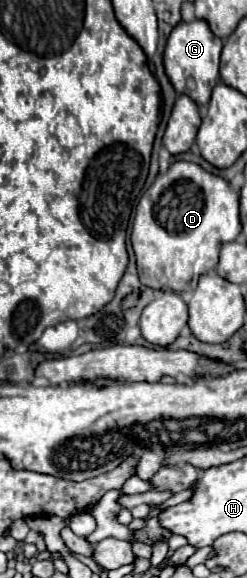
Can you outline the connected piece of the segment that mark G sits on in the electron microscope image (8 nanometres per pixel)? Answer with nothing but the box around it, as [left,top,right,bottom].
[163,19,223,107]

